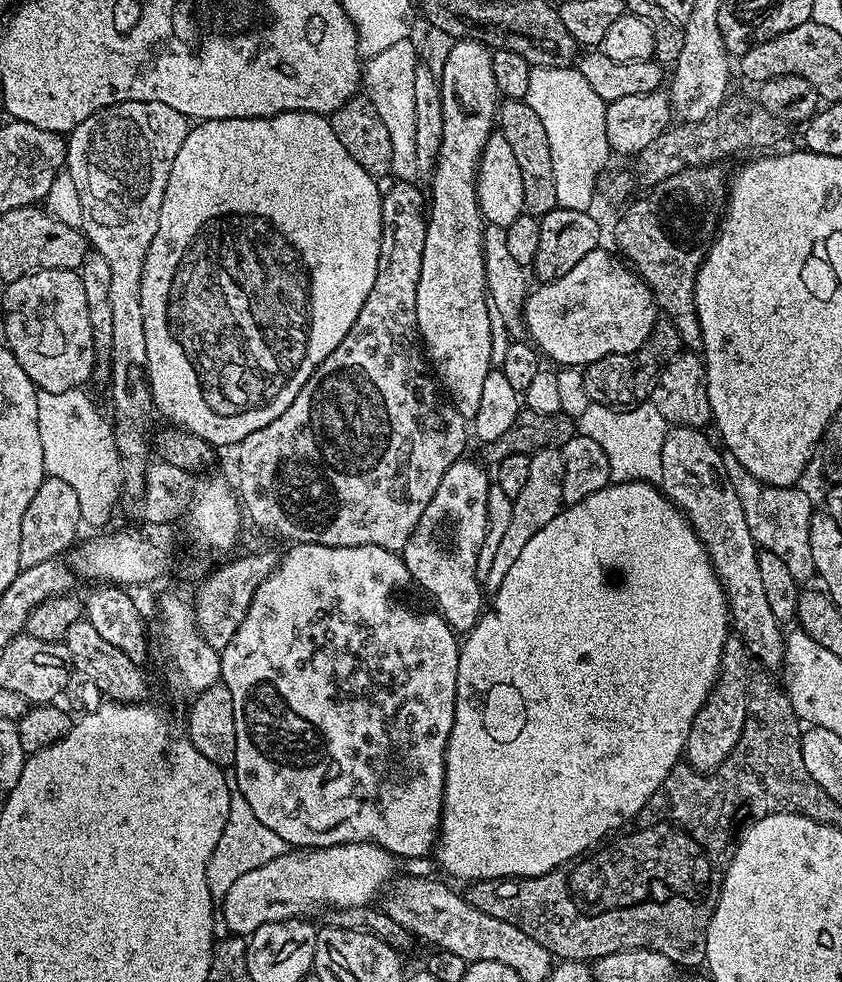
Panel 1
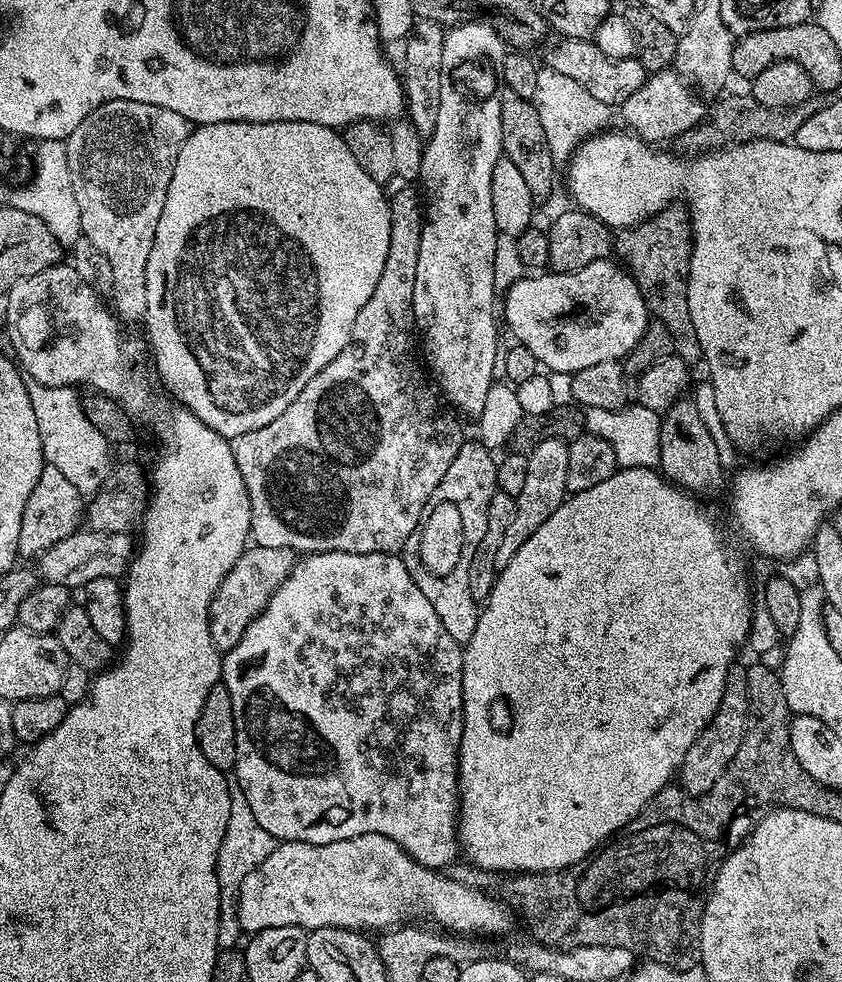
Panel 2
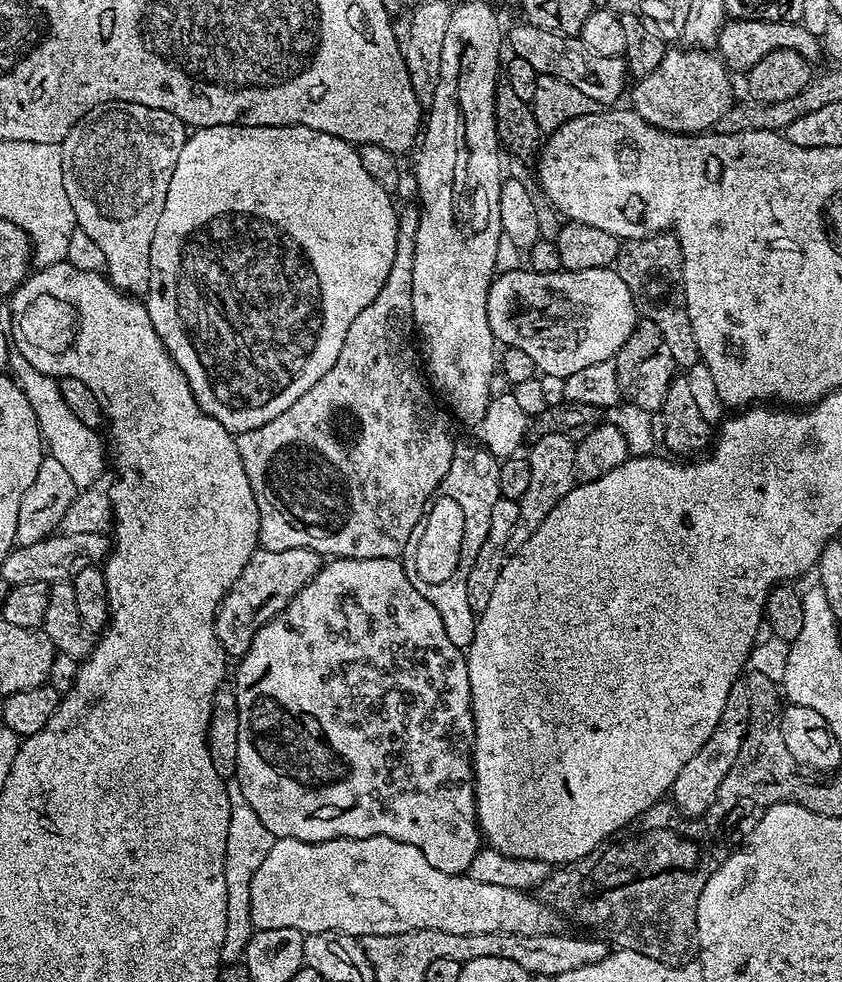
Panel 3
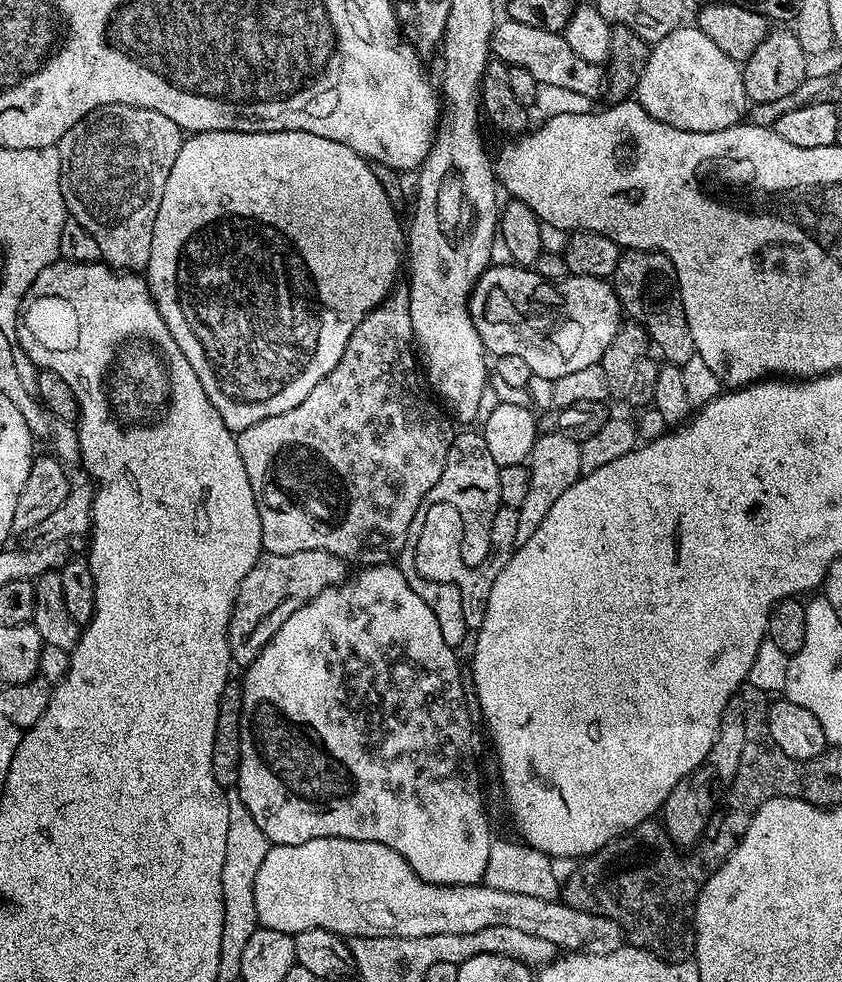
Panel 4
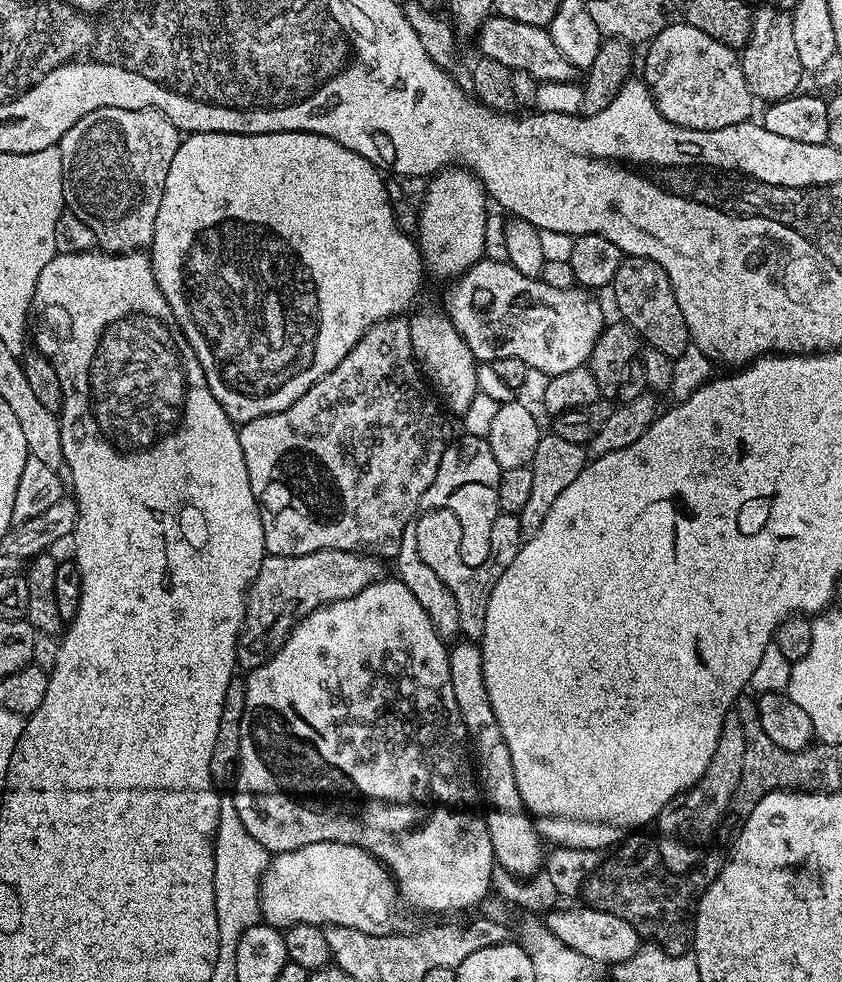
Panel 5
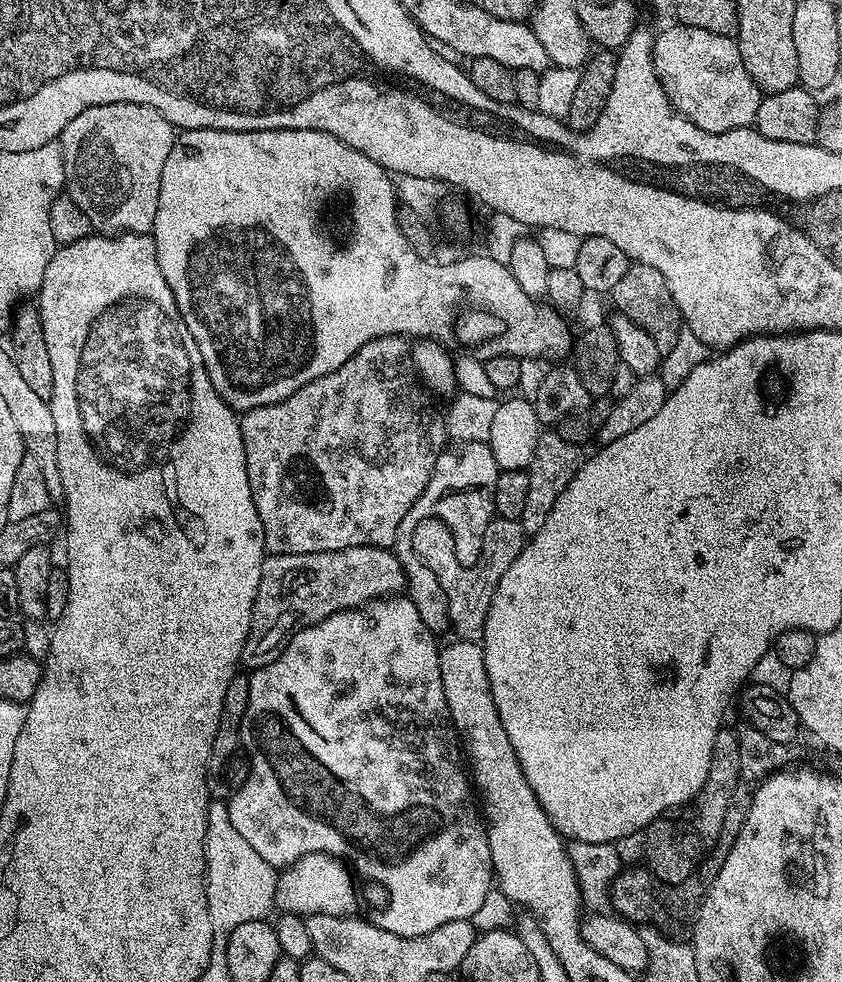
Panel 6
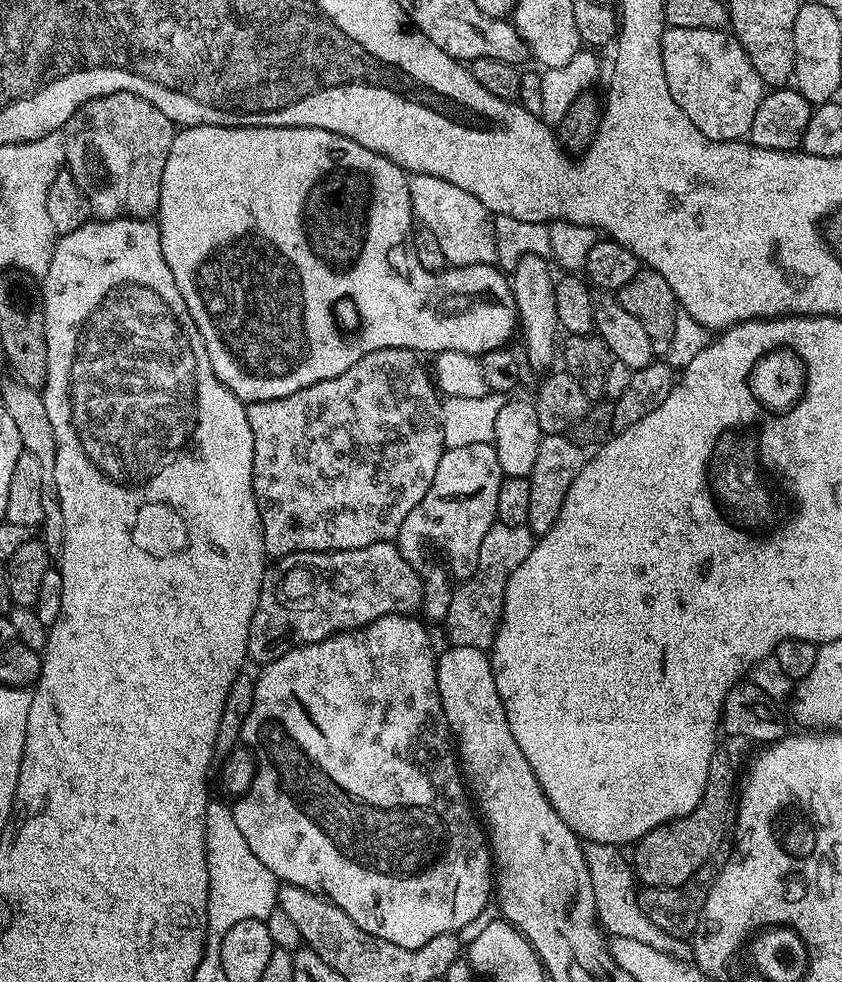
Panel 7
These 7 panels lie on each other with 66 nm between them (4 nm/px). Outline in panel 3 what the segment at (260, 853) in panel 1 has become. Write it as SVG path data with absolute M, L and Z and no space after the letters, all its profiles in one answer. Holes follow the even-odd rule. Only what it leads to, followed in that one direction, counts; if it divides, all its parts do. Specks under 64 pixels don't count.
M235 778L227 781L230 798L230 830L226 834L226 854L224 855L224 873L226 874L226 938L222 938L220 959L225 965L237 963L243 957L246 946L253 934L250 918L250 882L254 878L254 870L262 866L266 854L270 854L270 846L274 837L266 826L254 814L254 810L246 802Z

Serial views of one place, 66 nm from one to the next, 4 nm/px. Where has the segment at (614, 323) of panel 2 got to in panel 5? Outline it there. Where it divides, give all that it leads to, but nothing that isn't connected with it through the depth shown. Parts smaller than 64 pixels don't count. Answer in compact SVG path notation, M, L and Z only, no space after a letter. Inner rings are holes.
M479 260L453 284L456 285L448 296L447 315L458 334L462 334L466 346L470 346L480 362L491 362L498 358L522 358L528 368L540 370L548 377L564 374L568 370L587 365L594 342L598 342L600 333L606 327L604 312L599 302L592 297L595 295L579 286L564 292L554 286L546 286L544 280L518 274L512 264L502 260Z

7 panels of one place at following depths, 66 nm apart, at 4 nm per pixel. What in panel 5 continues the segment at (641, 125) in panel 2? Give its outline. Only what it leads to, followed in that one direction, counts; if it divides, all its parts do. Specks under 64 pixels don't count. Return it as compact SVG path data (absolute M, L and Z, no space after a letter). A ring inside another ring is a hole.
M683 22L672 23L665 23L663 30L647 45L648 53L644 56L642 73L642 79L651 90L662 118L675 124L677 128L703 132L722 130L726 126L745 123L751 117L748 115L752 112L754 97L746 86L737 49L710 38L710 34L702 34L702 30L694 30L694 26Z

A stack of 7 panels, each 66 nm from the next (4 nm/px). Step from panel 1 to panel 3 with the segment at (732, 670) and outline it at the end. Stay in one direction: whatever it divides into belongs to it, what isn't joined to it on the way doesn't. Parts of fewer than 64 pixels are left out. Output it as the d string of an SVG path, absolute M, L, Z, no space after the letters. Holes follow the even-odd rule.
M743 679L730 686L730 695L726 697L726 706L722 709L722 718L718 718L718 726L714 726L714 734L706 738L706 744L678 770L678 778L674 778L670 789L670 800L677 813L688 818L700 818L707 812L718 794L718 786L722 786L722 778L730 774L730 766L734 766L734 758L738 758L738 750L742 750L742 742L748 733L750 722L750 690Z

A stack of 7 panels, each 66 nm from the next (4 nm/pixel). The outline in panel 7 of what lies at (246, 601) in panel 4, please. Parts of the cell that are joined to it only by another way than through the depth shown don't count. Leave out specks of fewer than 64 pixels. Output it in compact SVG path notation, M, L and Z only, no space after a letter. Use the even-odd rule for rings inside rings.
M378 542L377 544L371 544L370 546L366 546L365 548L351 548L350 550L342 550L341 552L337 552L335 550L330 552L291 552L289 556L281 556L279 559L275 561L276 564L267 569L264 574L264 581L262 582L262 590L260 591L260 604L256 607L256 613L254 614L254 618L252 619L252 625L250 626L250 634L248 635L248 654L249 657L254 661L257 660L257 665L263 666L271 662L271 660L277 660L282 654L286 654L295 644L303 646L306 644L313 644L314 642L318 642L319 640L325 640L328 636L334 636L337 632L351 632L357 628L364 628L370 622L374 622L378 618L382 618L383 616L406 616L409 614L416 614L421 611L422 605L424 603L424 584L420 580L420 575L416 573L414 570L414 566L410 566L410 562L406 562L406 558L402 558L402 554L400 553L400 549L396 547L395 543L392 542Z

